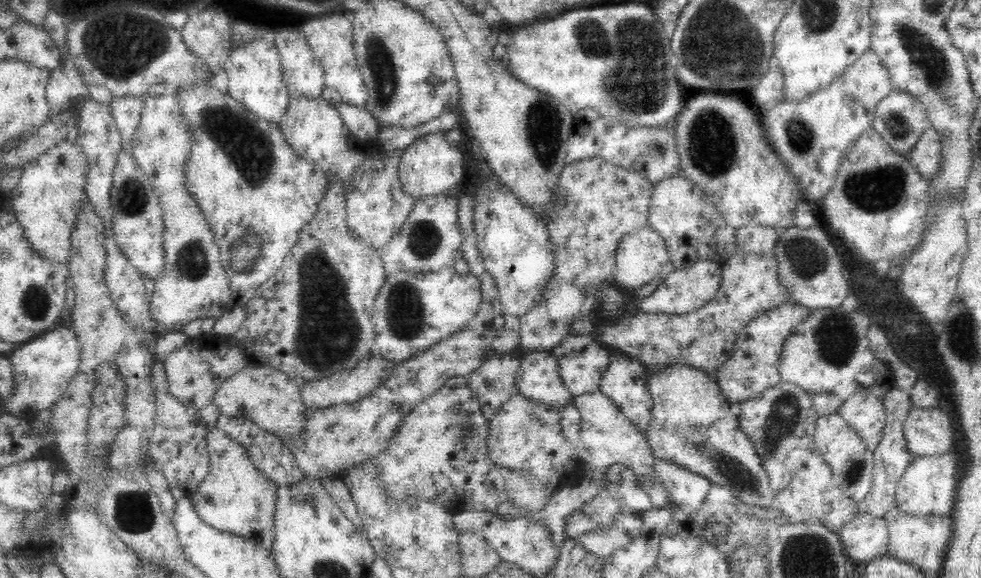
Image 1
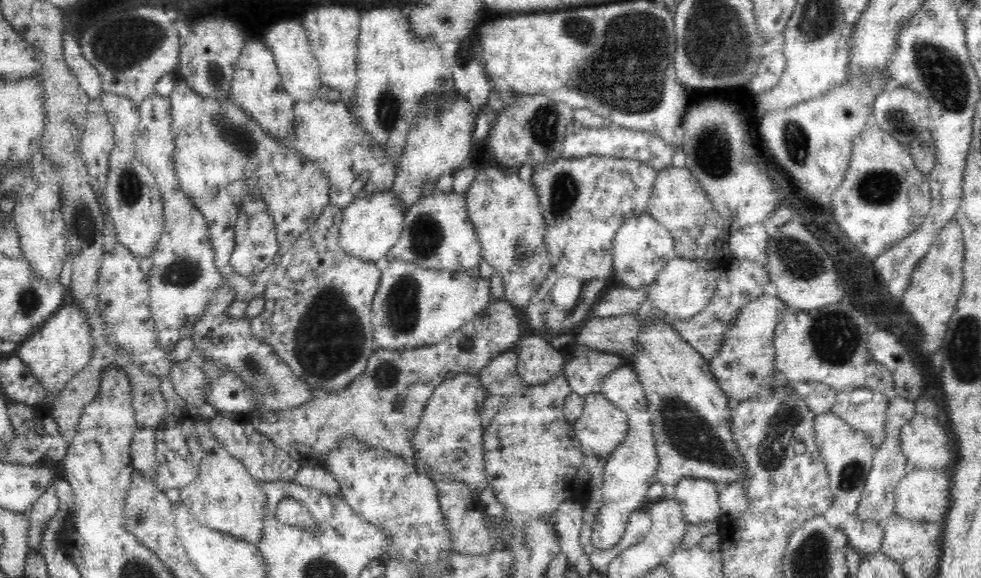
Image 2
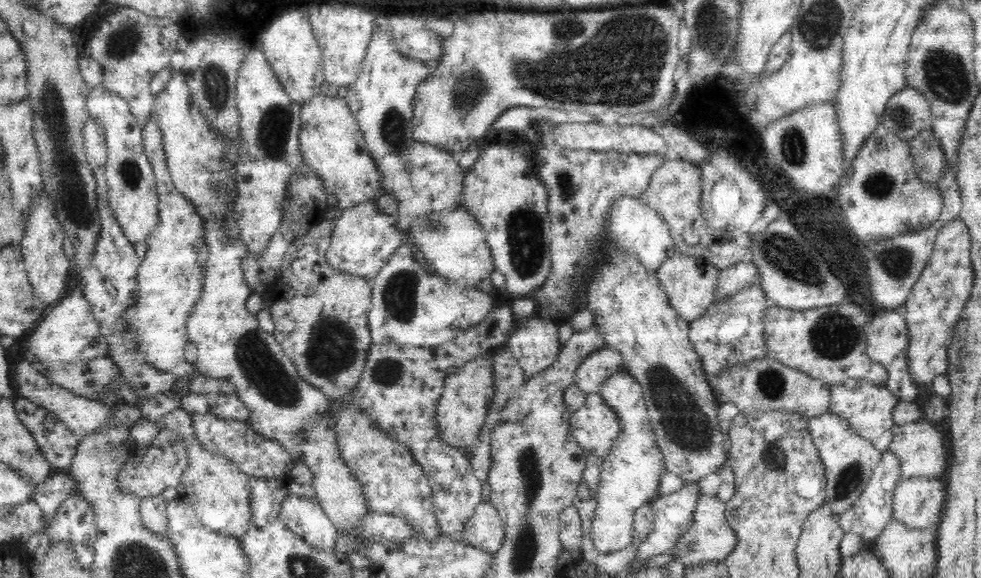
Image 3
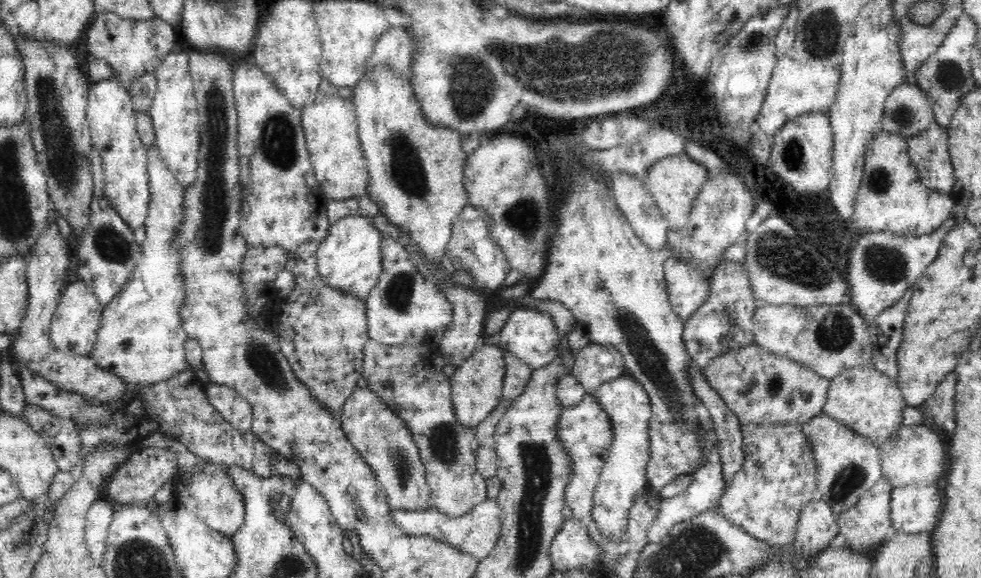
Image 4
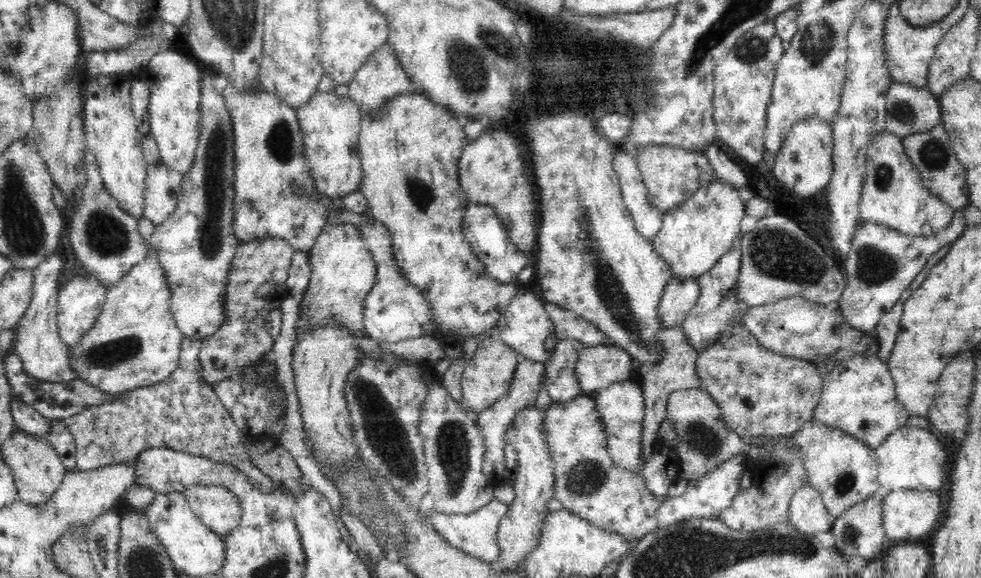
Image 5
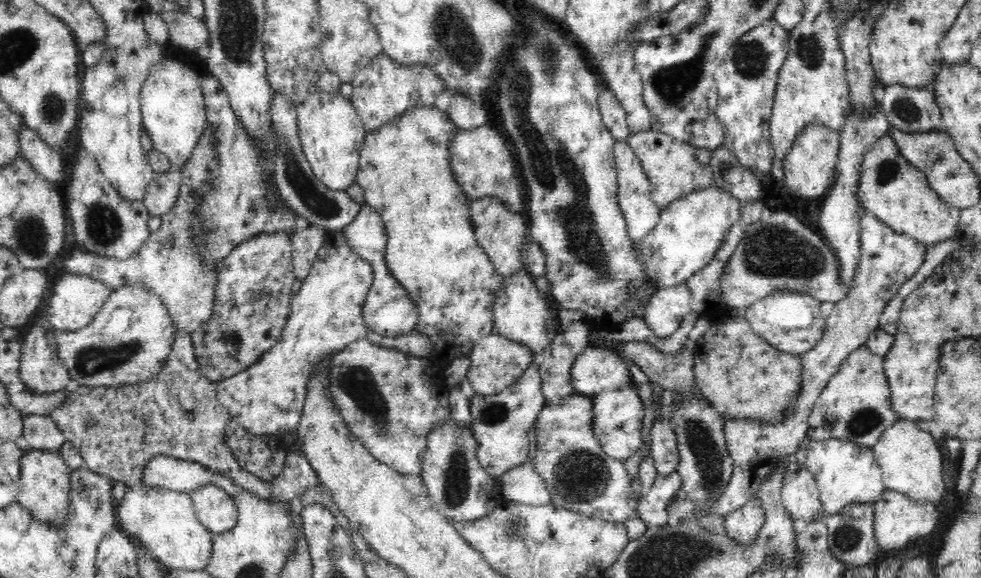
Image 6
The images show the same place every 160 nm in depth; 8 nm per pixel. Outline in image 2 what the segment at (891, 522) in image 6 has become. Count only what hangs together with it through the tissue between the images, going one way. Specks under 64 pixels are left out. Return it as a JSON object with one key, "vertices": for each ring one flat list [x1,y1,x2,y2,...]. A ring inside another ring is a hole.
{"vertices":[[909,469,895,489,895,512,902,518,924,522,936,522,940,516,942,524,951,503,950,478,945,469]]}

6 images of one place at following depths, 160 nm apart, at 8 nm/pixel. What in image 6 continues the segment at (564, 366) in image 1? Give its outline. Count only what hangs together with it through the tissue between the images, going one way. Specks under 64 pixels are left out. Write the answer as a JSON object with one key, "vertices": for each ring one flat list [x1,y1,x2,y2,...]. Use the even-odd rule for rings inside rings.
{"vertices":[[588,346,571,368,571,381,576,393,591,397,599,392,633,385,630,363,608,347]]}

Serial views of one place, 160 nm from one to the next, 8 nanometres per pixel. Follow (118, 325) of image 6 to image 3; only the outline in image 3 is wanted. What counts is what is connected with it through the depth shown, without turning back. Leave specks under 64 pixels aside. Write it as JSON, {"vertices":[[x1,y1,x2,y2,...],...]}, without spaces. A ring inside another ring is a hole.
{"vertices":[[156,115,142,124,142,146,153,166,159,194,160,224,148,237,145,260,139,268,137,294,139,299,125,312,130,324,122,328,135,328,135,338,144,360,158,370,170,372,176,378,188,378,194,367,184,359,189,341,187,318,200,298,205,279,205,266,210,251,205,239,204,218,175,187,167,167,162,129]]}

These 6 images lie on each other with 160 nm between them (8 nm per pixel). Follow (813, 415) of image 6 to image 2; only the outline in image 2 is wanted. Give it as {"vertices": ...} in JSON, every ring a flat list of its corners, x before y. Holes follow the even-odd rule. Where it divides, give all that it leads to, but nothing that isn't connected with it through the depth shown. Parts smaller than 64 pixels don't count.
{"vertices":[[839,391,831,411,866,436,876,450,886,439,888,404,889,396,880,391,873,391,872,400,864,404,854,404,850,391]]}

